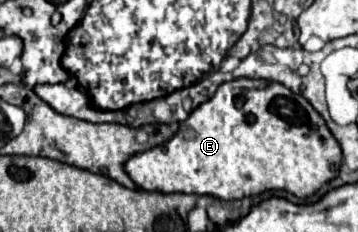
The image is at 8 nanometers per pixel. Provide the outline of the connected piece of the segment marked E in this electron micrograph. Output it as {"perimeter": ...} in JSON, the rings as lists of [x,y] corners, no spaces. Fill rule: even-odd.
{"perimeter":[[[238,78],[220,84],[212,98],[202,102],[184,122],[180,122],[176,134],[166,144],[130,156],[124,170],[138,188],[166,194],[206,194],[222,200],[234,200],[254,196],[264,190],[288,190],[298,198],[308,198],[324,182],[338,174],[340,160],[342,150],[336,138],[302,94],[294,94],[278,82]]]}

